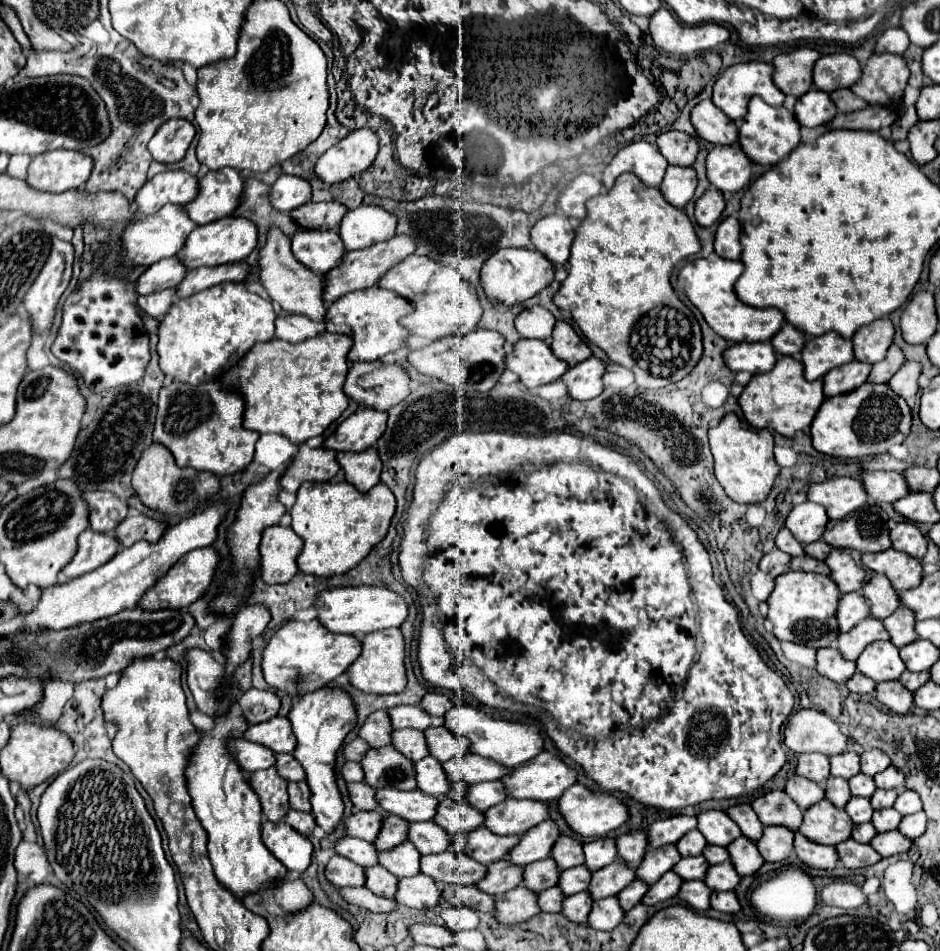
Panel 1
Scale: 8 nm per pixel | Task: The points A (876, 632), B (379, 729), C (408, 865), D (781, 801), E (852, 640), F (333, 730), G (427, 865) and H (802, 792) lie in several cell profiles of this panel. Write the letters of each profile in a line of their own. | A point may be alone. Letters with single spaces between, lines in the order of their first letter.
A E
B
C
D
F
G
H

